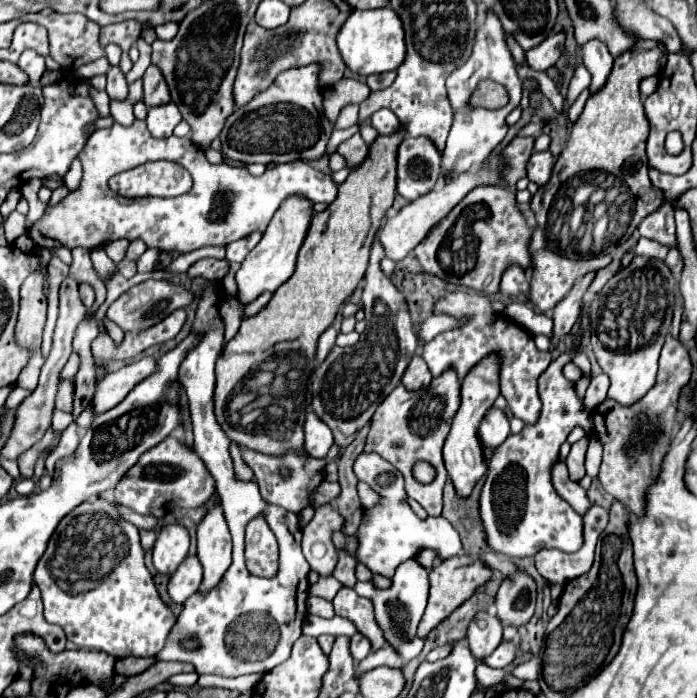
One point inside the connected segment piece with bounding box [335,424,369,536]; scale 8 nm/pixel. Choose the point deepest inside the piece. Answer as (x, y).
(348, 504)

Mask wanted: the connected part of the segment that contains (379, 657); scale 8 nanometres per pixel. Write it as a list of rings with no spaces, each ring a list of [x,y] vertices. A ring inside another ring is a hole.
[[[383,646],[381,650],[377,652],[371,652],[363,662],[359,662],[357,666],[356,675],[361,675],[377,666],[391,666],[391,668],[401,668],[403,666],[403,660],[401,656],[397,656],[397,652],[393,652],[393,648],[389,646]]]

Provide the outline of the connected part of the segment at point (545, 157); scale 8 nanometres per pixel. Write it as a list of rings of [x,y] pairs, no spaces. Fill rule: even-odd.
[[[535,152],[531,160],[527,162],[527,178],[533,180],[535,184],[547,184],[551,174],[553,174],[553,154],[547,152]]]

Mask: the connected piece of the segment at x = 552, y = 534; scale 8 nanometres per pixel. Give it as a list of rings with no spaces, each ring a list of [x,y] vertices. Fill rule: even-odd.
[[[561,354],[539,376],[539,396],[543,402],[537,424],[525,424],[519,434],[509,434],[501,448],[493,450],[489,460],[487,480],[479,498],[481,524],[489,548],[507,558],[535,556],[541,548],[559,548],[563,552],[577,552],[583,544],[581,516],[557,496],[553,482],[549,480],[549,468],[559,458],[559,448],[567,440],[575,426],[581,426],[588,434],[593,430],[592,412],[583,408],[575,388],[563,376],[563,366],[571,360],[571,354]]]

